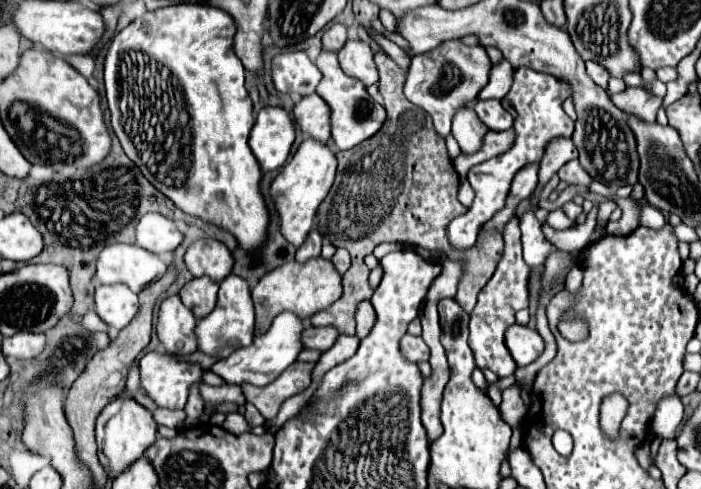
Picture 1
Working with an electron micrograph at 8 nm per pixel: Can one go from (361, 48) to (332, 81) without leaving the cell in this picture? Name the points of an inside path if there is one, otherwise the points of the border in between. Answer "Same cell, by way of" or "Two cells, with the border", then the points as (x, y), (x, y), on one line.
Two cells, with the border (337, 52), (338, 61), (346, 75), (359, 79), (367, 88)

